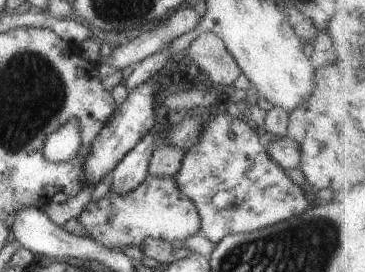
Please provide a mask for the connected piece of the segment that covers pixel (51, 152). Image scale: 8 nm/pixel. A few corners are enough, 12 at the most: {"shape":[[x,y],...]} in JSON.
{"shape":[[70,120],[46,139],[48,160],[67,165],[81,151],[78,122]]}

